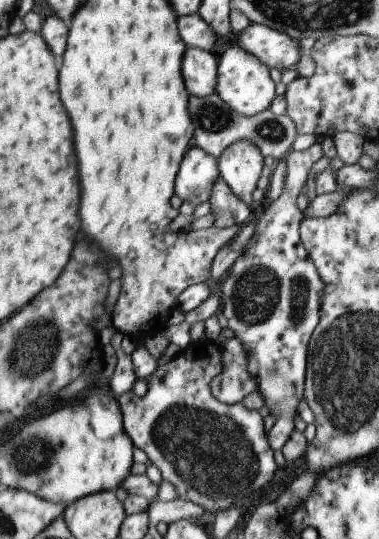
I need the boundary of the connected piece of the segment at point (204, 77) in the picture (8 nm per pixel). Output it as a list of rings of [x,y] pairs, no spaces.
[[[188,48],[182,58],[182,78],[186,88],[198,98],[216,93],[218,84],[218,61],[212,52]]]

